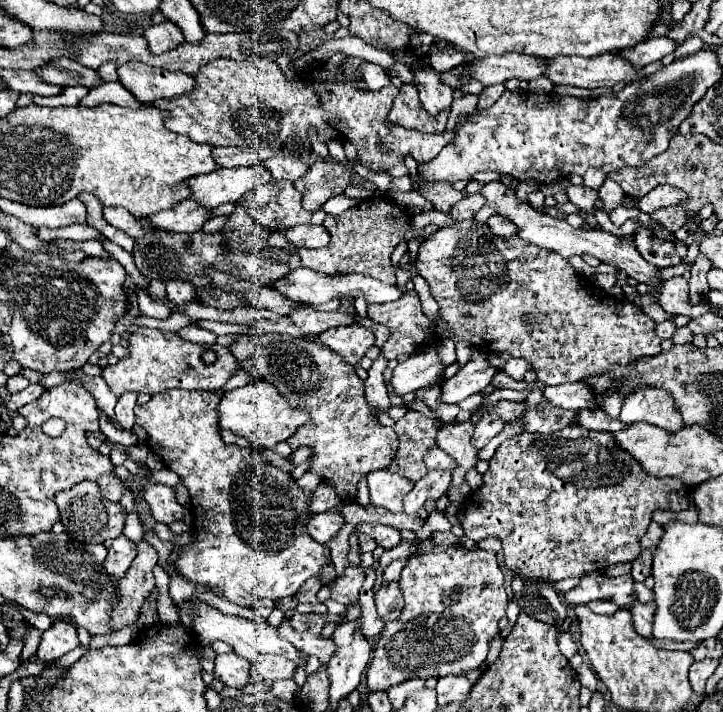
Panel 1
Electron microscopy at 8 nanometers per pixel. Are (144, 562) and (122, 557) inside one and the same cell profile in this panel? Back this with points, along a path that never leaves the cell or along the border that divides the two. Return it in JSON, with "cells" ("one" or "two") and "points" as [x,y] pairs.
{"cells":"two","points":[[116,582],[120,581],[126,575],[128,568],[130,568],[132,562],[134,561],[134,558],[136,558],[136,556],[138,555],[137,547]]}

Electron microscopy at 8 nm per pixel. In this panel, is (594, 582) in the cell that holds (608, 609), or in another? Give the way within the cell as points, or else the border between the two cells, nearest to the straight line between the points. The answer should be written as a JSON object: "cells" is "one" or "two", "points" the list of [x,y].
{"cells":"two","points":[[586,605],[588,602],[593,602],[596,600],[611,600],[614,604],[617,604],[618,608]]}

